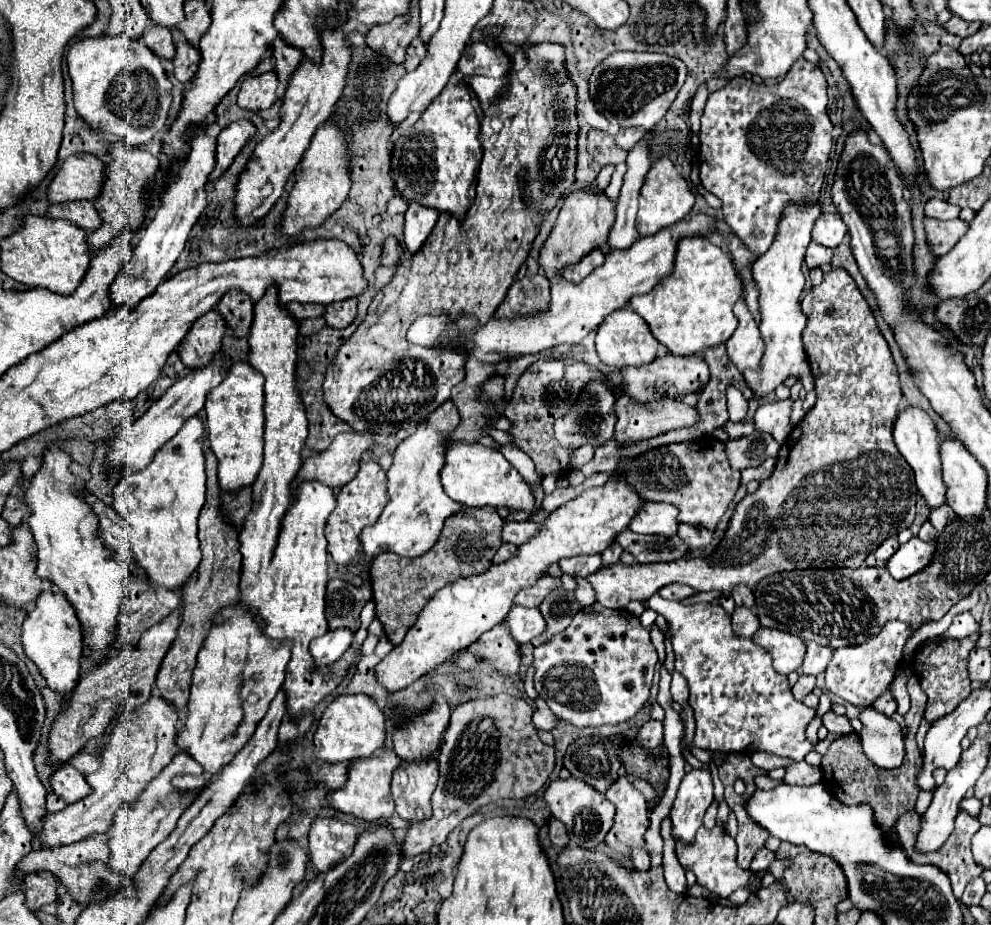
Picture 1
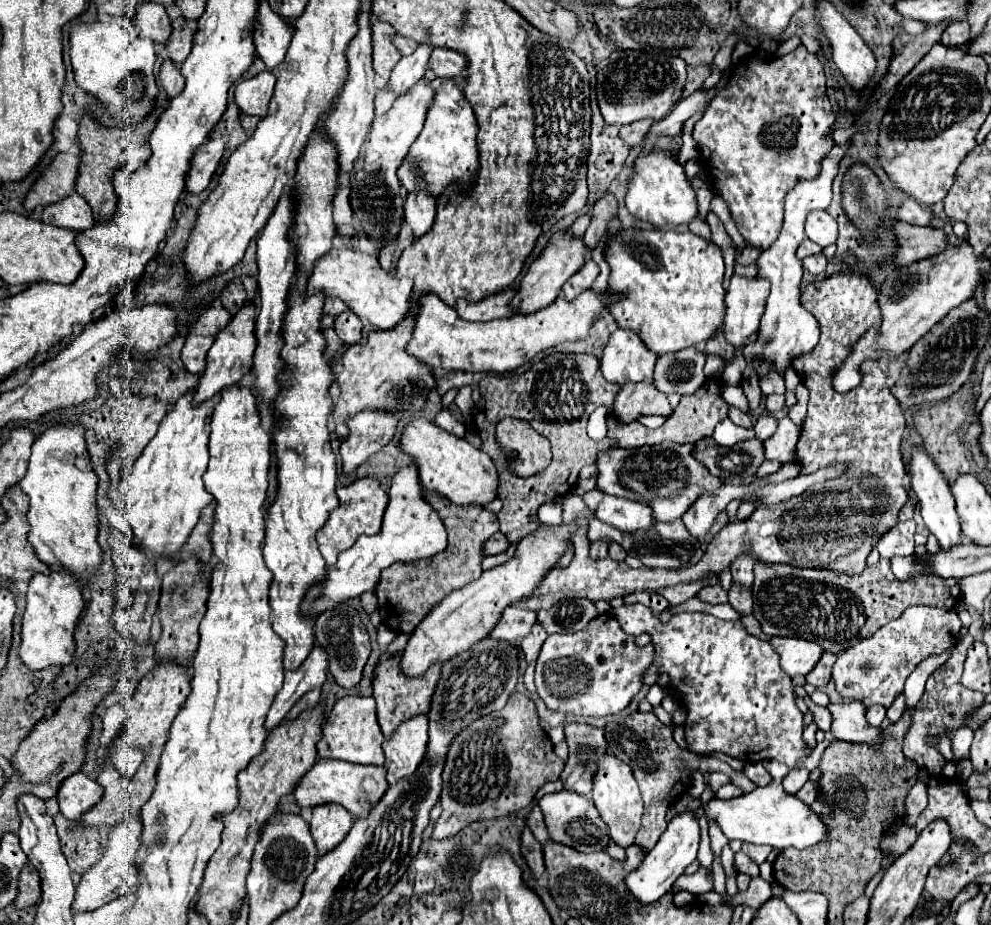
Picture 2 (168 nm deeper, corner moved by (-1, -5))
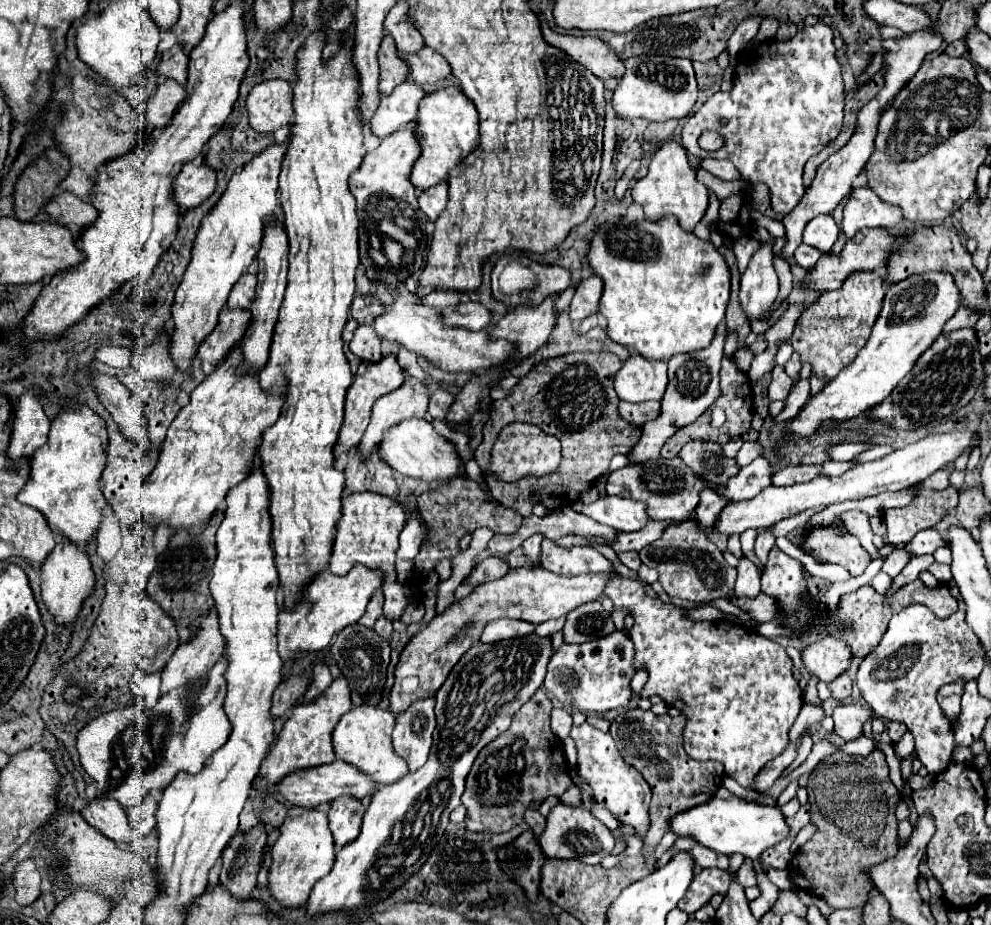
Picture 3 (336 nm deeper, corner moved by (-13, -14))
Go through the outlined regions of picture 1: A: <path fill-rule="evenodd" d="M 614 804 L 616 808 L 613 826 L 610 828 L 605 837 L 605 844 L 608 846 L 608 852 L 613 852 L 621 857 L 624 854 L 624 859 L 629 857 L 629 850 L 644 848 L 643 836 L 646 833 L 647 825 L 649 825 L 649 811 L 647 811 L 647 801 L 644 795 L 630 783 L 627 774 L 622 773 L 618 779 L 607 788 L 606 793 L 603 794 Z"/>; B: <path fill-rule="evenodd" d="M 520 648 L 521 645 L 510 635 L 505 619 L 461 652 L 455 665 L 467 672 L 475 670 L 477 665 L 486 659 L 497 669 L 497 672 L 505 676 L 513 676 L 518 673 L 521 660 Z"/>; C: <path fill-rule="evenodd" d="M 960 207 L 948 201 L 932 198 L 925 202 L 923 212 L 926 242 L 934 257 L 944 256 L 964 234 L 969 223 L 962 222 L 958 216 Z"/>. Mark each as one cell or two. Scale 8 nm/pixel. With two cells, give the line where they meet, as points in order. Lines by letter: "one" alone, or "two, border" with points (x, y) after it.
A: one
B: one
C: two, border (925, 217), (934, 217), (942, 220), (957, 218)

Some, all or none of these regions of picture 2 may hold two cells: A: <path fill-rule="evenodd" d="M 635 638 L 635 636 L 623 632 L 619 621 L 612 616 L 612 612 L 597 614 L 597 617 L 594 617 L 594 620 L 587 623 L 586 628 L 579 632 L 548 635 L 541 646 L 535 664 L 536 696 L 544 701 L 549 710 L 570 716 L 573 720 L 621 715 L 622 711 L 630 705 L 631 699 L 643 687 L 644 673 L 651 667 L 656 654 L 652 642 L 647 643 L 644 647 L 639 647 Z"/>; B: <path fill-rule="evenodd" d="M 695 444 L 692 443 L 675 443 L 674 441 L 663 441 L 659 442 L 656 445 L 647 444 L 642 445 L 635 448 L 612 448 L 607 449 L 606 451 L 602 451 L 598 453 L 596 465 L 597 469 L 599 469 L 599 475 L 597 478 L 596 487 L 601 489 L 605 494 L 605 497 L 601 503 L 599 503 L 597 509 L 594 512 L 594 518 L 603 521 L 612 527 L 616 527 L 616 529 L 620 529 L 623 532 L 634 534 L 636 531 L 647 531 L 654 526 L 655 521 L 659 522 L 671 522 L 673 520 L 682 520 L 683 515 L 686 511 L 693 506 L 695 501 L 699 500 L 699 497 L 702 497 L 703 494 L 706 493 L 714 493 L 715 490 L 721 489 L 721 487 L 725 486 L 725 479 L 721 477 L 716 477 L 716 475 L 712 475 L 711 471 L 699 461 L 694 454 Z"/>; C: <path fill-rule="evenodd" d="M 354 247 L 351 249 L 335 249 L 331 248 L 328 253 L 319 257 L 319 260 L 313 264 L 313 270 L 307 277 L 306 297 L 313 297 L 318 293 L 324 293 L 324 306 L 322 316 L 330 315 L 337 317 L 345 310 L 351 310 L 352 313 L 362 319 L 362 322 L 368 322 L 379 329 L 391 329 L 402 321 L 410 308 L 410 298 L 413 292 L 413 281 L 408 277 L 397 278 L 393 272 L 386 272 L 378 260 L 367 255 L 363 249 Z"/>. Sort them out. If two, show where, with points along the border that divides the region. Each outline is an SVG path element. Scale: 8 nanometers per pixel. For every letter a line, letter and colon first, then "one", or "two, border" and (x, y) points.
A: one
B: two, border (605, 494), (642, 501), (651, 509), (652, 517), (655, 520)
C: two, border (324, 296), (337, 297), (348, 309)

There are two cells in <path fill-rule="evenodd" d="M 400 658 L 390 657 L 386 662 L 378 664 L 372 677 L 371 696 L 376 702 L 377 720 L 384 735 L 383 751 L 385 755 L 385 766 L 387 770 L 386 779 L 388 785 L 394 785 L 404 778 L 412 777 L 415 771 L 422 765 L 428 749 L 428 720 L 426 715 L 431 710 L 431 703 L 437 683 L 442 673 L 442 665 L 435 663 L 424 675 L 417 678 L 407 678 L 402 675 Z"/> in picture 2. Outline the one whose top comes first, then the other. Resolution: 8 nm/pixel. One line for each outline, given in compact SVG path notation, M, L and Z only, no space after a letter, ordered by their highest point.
M390 657L386 662L378 664L372 677L371 696L376 702L377 720L383 732L384 738L391 738L392 733L404 723L408 718L428 714L431 710L431 703L437 683L442 673L442 665L435 663L424 675L417 678L407 678L402 675L400 668L400 658Z
M424 715L408 718L391 738L384 738L383 751L388 785L412 777L428 749L428 720Z

